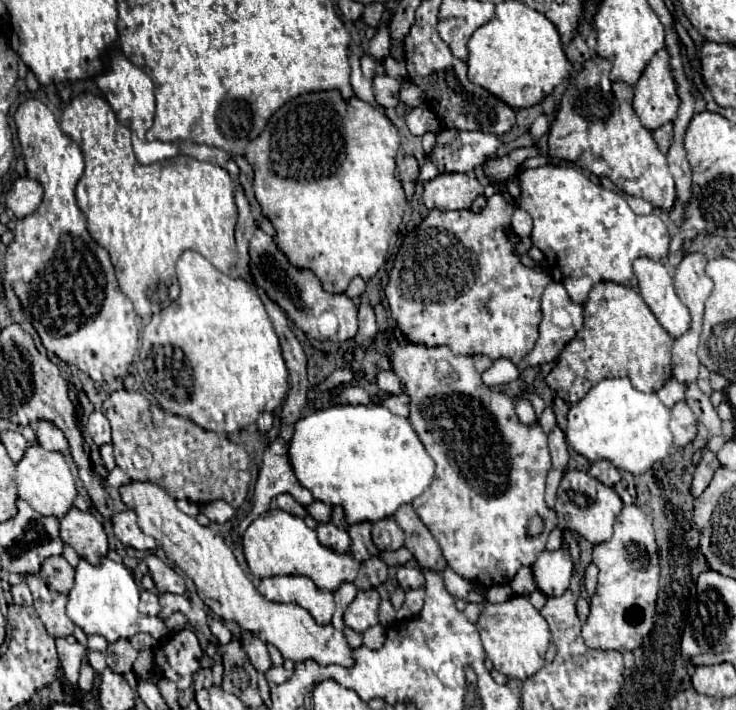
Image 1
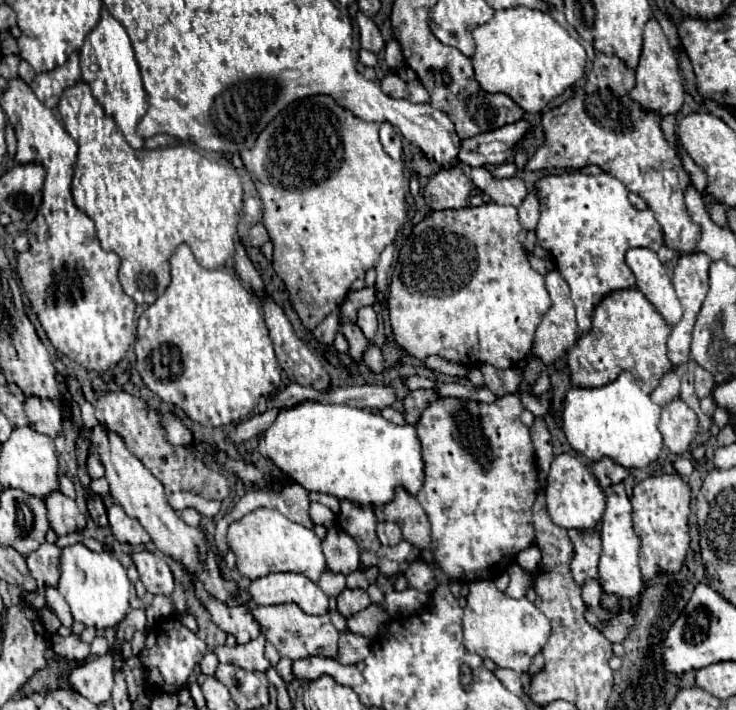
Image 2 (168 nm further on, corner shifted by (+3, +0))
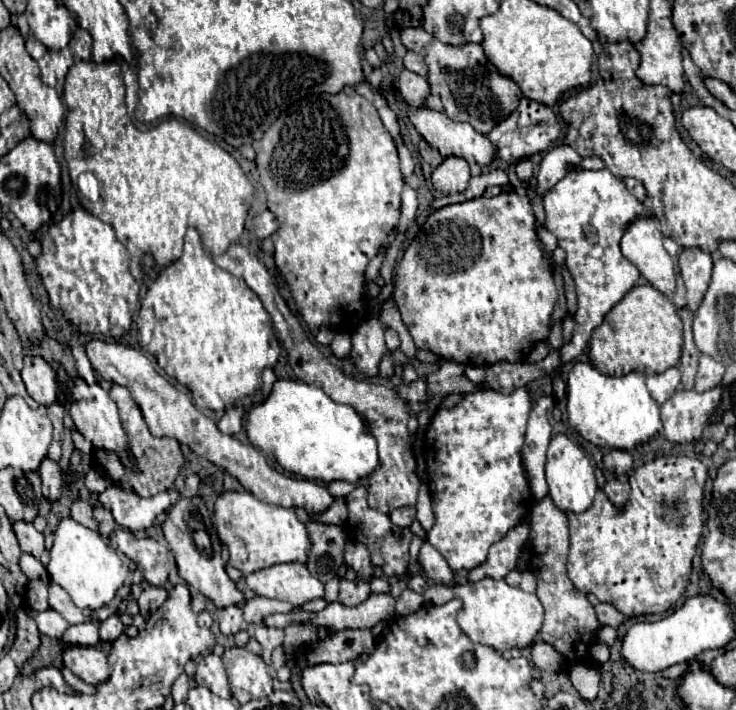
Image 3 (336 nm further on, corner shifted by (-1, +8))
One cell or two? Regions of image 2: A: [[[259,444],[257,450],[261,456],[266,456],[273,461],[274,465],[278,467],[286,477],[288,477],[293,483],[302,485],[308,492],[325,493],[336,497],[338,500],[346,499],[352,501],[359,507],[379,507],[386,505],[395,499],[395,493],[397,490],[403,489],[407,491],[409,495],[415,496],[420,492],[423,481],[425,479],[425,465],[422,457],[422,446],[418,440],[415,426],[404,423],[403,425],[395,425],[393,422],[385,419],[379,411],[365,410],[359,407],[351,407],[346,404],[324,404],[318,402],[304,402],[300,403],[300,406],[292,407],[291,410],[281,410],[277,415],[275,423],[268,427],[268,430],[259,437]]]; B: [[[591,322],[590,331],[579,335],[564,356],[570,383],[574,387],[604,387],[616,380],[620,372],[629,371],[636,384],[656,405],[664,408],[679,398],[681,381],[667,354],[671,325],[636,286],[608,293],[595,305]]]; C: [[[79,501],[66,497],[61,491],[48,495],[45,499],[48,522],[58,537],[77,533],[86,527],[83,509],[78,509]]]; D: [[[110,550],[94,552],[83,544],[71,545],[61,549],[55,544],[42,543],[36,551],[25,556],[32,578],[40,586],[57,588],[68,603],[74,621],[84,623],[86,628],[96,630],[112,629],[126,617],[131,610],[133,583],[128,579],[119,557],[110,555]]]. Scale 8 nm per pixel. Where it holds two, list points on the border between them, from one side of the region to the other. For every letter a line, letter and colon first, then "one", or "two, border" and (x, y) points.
A: one
B: two, border (672, 370), (659, 381), (648, 393)
C: one
D: two, border (62, 549), (59, 559), (61, 572), (57, 587)

